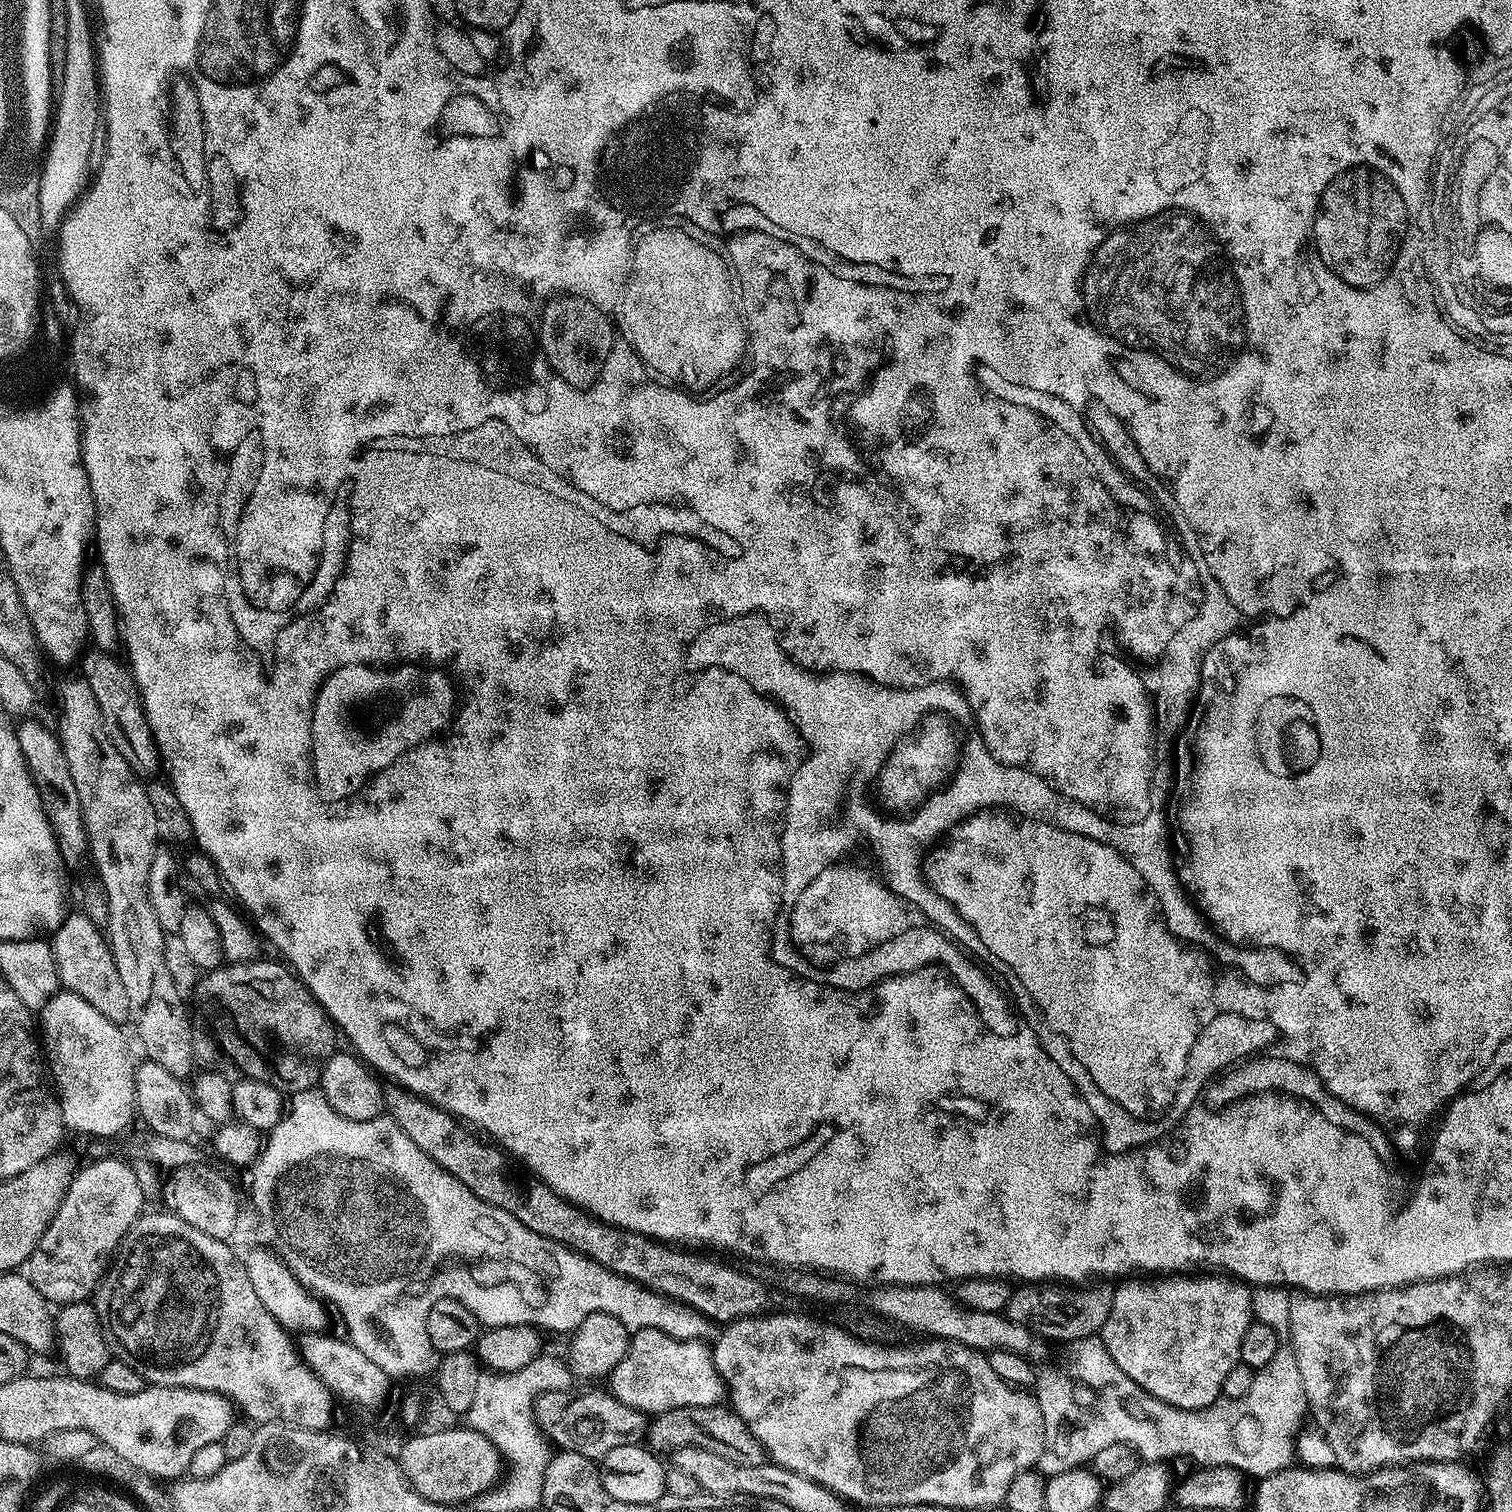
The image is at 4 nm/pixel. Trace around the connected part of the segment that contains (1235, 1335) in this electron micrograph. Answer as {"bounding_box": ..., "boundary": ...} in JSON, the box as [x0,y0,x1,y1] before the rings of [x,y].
{"bounding_box":[1099,1274,1254,1410],"boundary":[[[1177,1274],[1156,1278],[1130,1278],[1115,1285],[1110,1306],[1110,1318],[1102,1326],[1099,1339],[1103,1340],[1110,1358],[1142,1390],[1154,1398],[1182,1410],[1202,1410],[1215,1404],[1222,1396],[1222,1382],[1226,1374],[1240,1363],[1242,1338],[1254,1323],[1252,1314],[1253,1289],[1243,1280],[1224,1274]]]}

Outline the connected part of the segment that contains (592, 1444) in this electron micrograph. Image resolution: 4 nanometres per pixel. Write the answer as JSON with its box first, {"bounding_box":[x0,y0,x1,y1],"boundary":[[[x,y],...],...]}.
{"bounding_box":[535,1388,650,1461],"boundary":[[[592,1388],[589,1392],[574,1393],[570,1390],[546,1391],[535,1400],[536,1424],[545,1439],[557,1449],[599,1461],[618,1446],[639,1444],[645,1439],[650,1423],[645,1413],[618,1402],[618,1398],[605,1389],[604,1392],[600,1388]]]}

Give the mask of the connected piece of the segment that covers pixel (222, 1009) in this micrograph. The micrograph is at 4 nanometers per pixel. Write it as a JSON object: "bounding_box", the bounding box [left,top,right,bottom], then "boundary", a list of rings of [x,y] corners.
{"bounding_box":[192,958,338,1094],"boundary":[[[257,958],[250,961],[249,964],[229,964],[225,963],[223,966],[215,968],[213,972],[203,973],[199,978],[200,981],[196,984],[196,989],[193,990],[192,996],[196,999],[196,1008],[194,1004],[194,1012],[201,1016],[202,1019],[208,1023],[208,1028],[212,1031],[214,1039],[220,1043],[220,1048],[241,1068],[243,1075],[249,1080],[257,1080],[258,1082],[266,1082],[270,1086],[274,1086],[277,1090],[285,1094],[294,1092],[301,1092],[307,1088],[317,1087],[320,1083],[320,1075],[326,1066],[326,1062],[338,1050],[338,1029],[326,1013],[324,1008],[319,1004],[310,994],[310,990],[297,978],[295,972],[291,968],[285,966],[283,963],[277,962],[275,964],[272,960],[264,960],[265,958]]]}

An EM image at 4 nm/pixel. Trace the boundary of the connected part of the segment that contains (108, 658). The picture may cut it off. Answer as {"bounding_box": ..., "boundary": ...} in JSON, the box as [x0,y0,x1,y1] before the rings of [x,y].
{"bounding_box":[78,651,162,774],"boundary":[[[85,651],[78,661],[79,675],[88,683],[90,690],[94,690],[98,710],[102,710],[102,722],[106,726],[106,734],[110,734],[110,742],[114,742],[118,754],[126,758],[128,765],[137,774],[159,773],[162,768],[160,751],[156,749],[154,734],[148,725],[144,704],[140,700],[140,692],[136,689],[132,669],[123,659],[115,660],[116,658],[110,652]]]}

